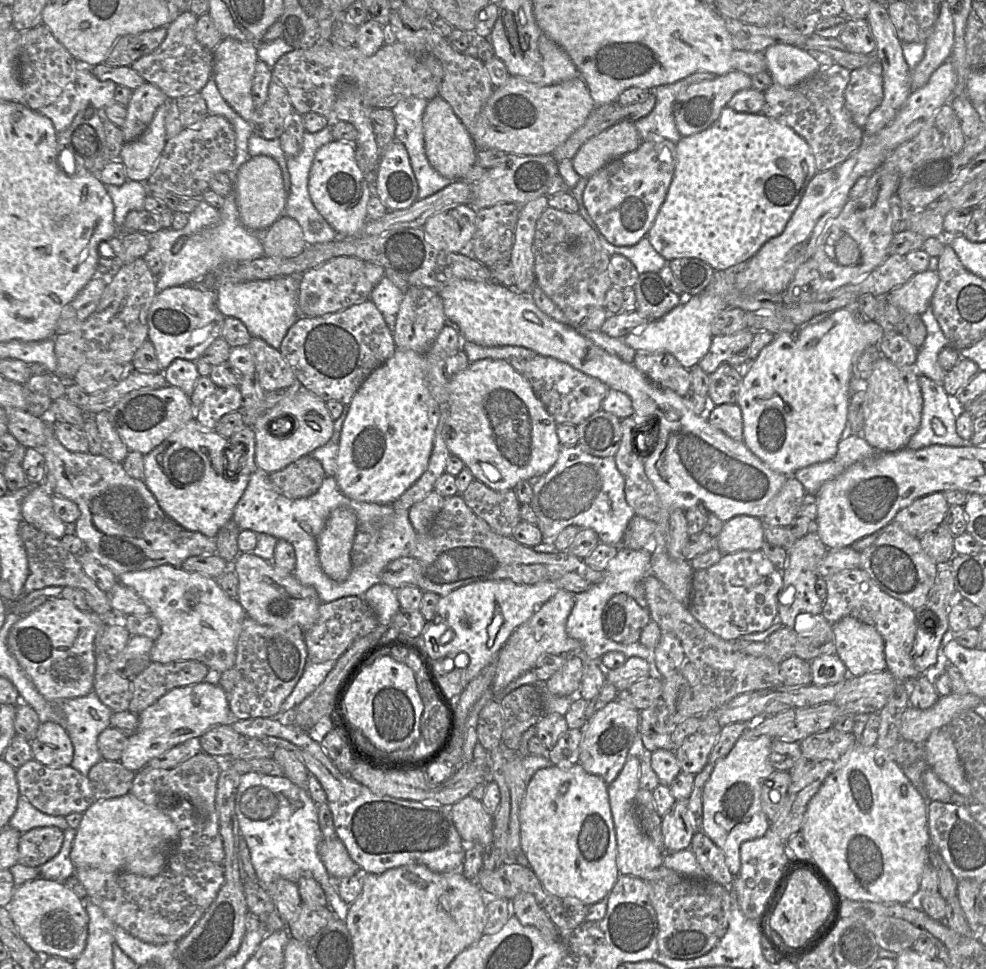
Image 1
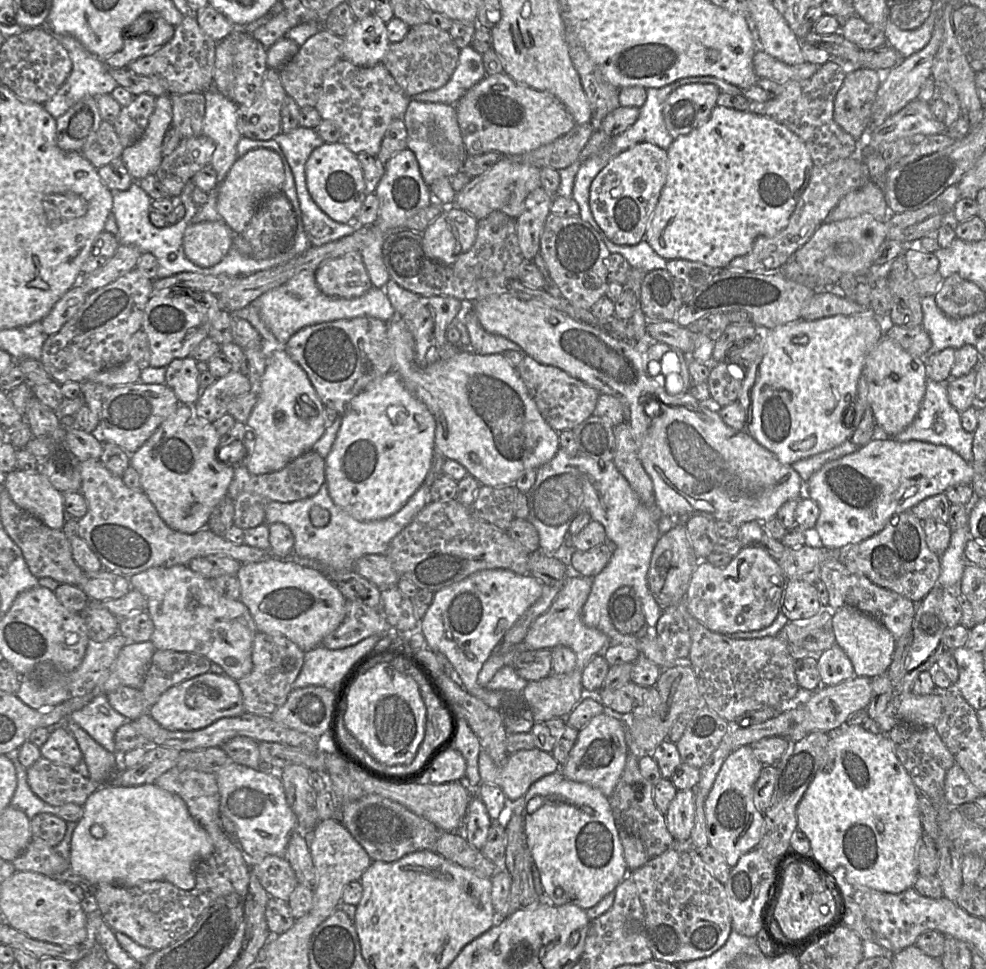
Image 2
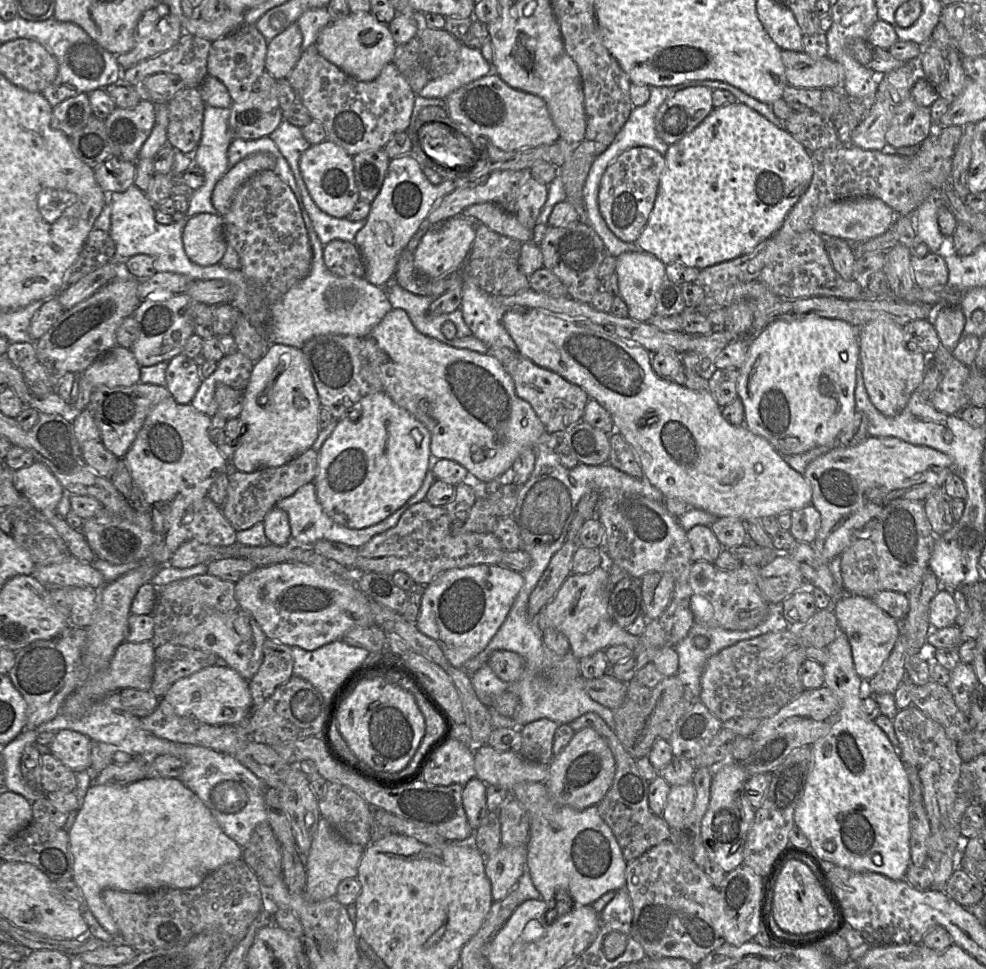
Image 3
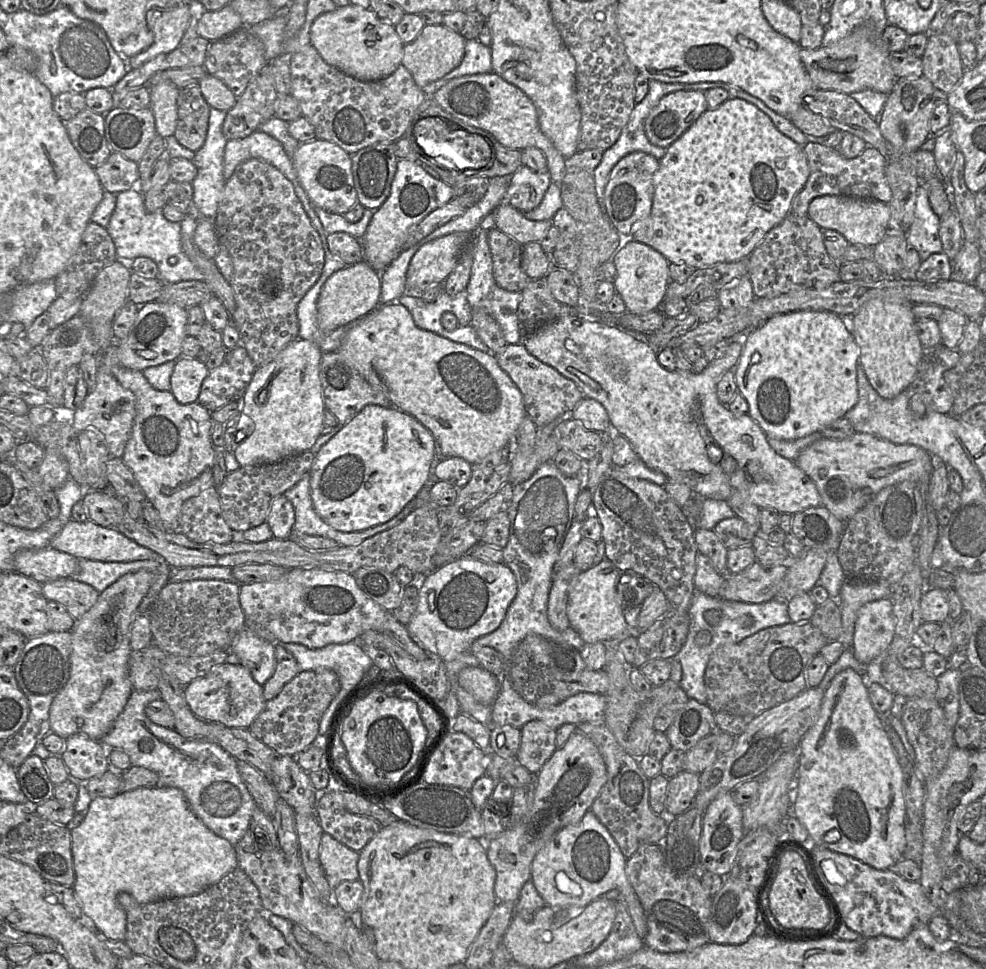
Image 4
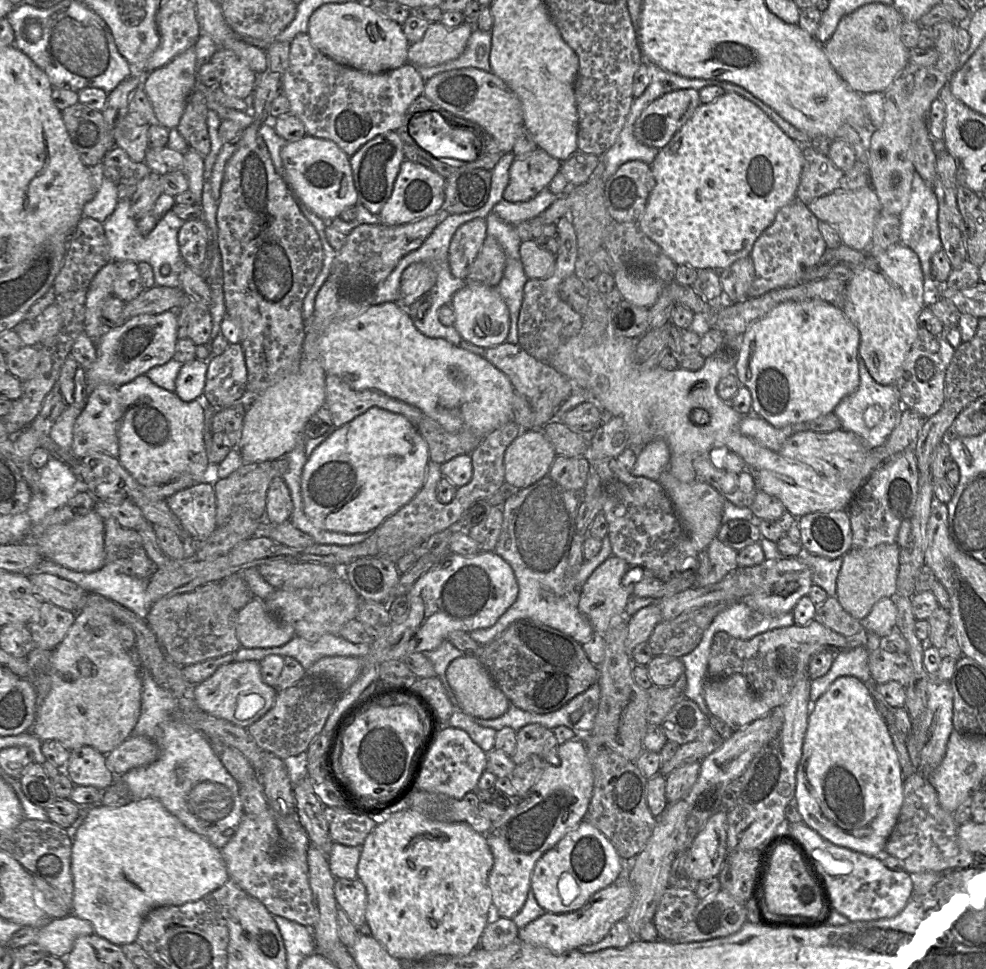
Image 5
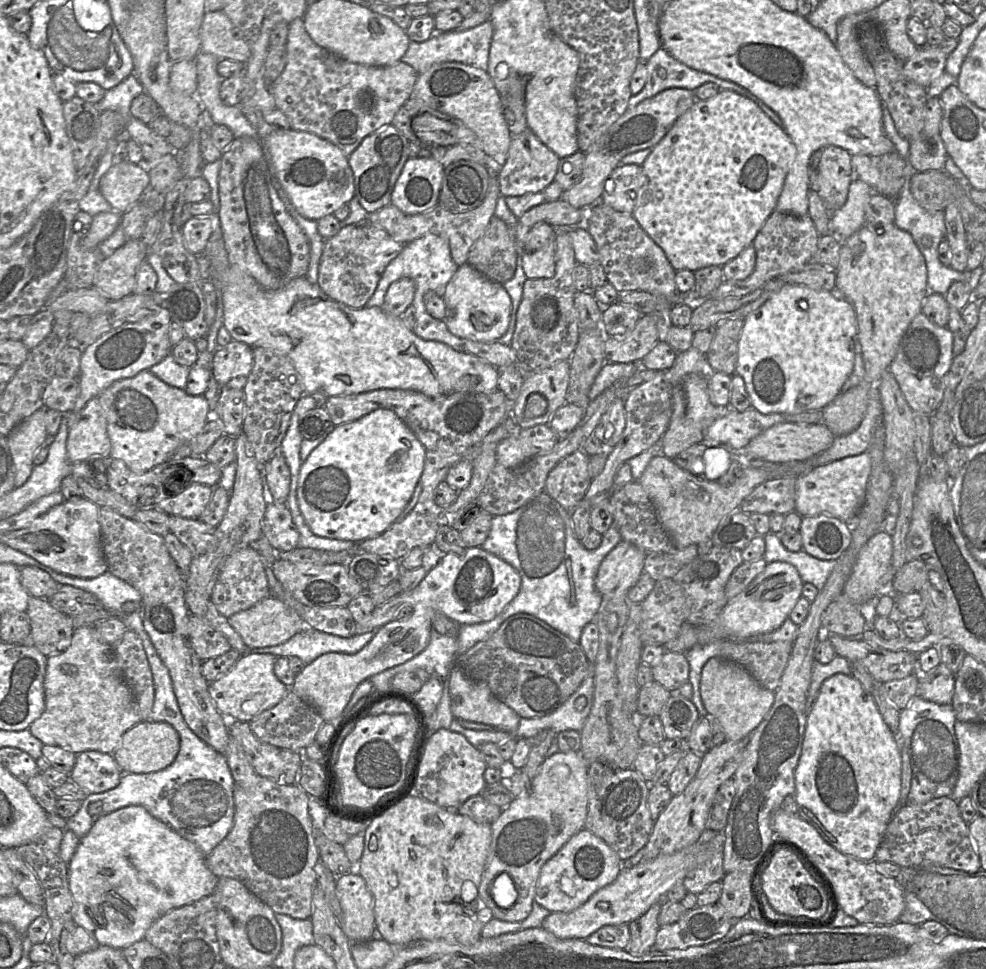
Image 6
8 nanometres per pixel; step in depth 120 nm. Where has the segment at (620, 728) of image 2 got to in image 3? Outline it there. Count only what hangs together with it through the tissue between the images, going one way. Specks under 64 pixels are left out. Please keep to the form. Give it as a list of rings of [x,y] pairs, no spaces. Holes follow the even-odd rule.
[[[592,728],[577,731],[569,744],[549,764],[545,785],[551,799],[558,805],[584,810],[603,799],[612,785],[615,760],[605,740]]]

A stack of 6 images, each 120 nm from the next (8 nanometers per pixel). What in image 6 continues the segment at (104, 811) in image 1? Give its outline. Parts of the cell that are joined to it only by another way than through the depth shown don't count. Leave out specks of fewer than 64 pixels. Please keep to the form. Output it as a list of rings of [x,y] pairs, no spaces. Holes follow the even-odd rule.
[[[140,805],[127,806],[99,817],[90,831],[79,840],[77,849],[68,864],[68,883],[73,900],[73,921],[75,925],[83,927],[99,945],[110,946],[119,950],[143,940],[147,929],[165,913],[211,895],[216,888],[218,880],[219,878],[206,865],[206,855],[192,842],[184,839],[169,826],[154,818]]]

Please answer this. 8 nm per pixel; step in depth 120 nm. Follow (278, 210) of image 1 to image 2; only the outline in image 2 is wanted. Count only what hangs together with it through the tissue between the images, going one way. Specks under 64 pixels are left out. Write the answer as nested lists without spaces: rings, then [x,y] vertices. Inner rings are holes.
[[[266,148],[250,150],[236,160],[219,186],[217,211],[234,233],[241,234],[260,203],[267,197],[282,192],[284,180],[283,164],[276,152]]]

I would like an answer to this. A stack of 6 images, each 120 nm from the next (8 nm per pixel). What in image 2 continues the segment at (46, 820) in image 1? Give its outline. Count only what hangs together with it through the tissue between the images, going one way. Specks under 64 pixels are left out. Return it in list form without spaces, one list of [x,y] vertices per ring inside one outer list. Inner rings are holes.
[[[16,752],[12,755],[7,755],[11,759],[17,777],[17,786],[11,799],[10,805],[23,811],[29,819],[39,813],[49,813],[59,817],[57,806],[52,806],[41,800],[35,795],[27,782],[26,768],[23,767],[16,757]]]

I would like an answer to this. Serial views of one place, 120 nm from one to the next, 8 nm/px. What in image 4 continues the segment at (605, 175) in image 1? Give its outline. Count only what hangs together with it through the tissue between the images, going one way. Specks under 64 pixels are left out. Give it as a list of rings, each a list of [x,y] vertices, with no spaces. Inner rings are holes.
[[[633,152],[613,167],[604,192],[604,210],[614,228],[621,236],[630,236],[634,225],[649,216],[653,195],[654,175],[659,160],[644,152]]]

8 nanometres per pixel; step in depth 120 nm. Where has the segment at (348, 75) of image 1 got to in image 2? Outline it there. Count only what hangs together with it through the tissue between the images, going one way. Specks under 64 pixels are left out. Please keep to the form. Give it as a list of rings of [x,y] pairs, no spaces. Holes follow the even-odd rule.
[[[425,23],[411,27],[402,41],[390,43],[381,63],[403,92],[412,98],[421,92],[444,86],[457,67],[459,51],[448,31]],[[325,29],[310,37],[298,50],[296,55],[280,70],[280,79],[286,94],[299,107],[315,107],[322,89],[325,72],[336,62],[343,59],[343,38],[337,37]]]

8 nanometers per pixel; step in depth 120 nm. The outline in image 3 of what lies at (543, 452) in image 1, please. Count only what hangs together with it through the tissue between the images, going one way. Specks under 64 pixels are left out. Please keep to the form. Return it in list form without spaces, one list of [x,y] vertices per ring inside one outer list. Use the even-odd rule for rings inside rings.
[[[392,308],[383,319],[364,337],[366,358],[381,380],[384,391],[400,407],[404,408],[421,421],[430,431],[432,456],[438,459],[449,459],[467,469],[473,482],[490,483],[498,479],[508,479],[512,465],[520,452],[528,447],[535,448],[548,434],[537,417],[531,405],[516,395],[514,383],[504,366],[489,353],[480,354],[469,349],[449,346],[435,338],[420,333],[413,325],[407,312],[403,309]]]

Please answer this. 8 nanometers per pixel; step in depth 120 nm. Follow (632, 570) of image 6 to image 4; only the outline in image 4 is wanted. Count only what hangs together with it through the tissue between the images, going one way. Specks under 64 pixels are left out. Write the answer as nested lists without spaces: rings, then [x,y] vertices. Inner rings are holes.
[[[608,559],[582,571],[572,581],[567,601],[567,617],[570,626],[580,635],[585,644],[618,641],[633,634],[633,630],[624,619],[616,584],[618,568]]]

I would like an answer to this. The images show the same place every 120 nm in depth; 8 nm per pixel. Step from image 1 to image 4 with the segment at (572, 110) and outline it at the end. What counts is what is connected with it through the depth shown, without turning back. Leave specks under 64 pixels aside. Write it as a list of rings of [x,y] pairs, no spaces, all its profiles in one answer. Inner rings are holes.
[[[495,72],[462,76],[450,80],[433,94],[434,101],[445,111],[463,122],[491,133],[503,146],[523,150],[536,147],[546,156],[551,180],[560,184],[567,168],[565,158],[542,132],[538,113],[532,100],[518,87],[508,83]]]

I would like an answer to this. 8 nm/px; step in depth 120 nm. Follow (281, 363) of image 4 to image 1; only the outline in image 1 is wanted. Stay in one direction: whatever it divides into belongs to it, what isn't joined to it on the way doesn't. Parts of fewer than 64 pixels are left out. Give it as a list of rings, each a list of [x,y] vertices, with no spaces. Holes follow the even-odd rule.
[[[301,386],[286,389],[284,397],[274,407],[258,416],[252,424],[251,428],[254,431],[256,440],[255,462],[257,467],[271,474],[282,470],[297,459],[311,454],[315,449],[325,445],[330,440],[334,431],[334,422],[335,420],[331,418],[326,402],[321,400],[319,397]],[[279,418],[291,418],[292,428],[290,427],[289,422],[285,422],[284,426],[280,427],[280,421],[277,424],[277,428],[281,430],[280,435],[275,435],[270,431],[270,424]]]

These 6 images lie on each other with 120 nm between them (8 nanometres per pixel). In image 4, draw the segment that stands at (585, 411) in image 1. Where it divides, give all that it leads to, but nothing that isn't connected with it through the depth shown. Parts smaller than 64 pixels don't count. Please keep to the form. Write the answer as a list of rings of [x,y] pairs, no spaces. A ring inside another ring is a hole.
[[[522,342],[506,344],[501,351],[494,355],[500,368],[507,373],[520,391],[526,413],[538,429],[554,420],[568,417],[584,398],[582,391],[572,380],[531,355]]]

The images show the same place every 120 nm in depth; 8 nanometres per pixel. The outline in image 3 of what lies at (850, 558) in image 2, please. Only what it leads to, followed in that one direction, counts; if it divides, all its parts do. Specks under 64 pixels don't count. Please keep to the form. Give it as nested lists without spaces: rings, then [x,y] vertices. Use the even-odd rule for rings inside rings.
[[[897,498],[889,502],[881,513],[872,518],[853,539],[841,557],[843,588],[847,593],[871,597],[882,590],[908,594],[929,568],[936,536],[925,513],[924,502]]]

